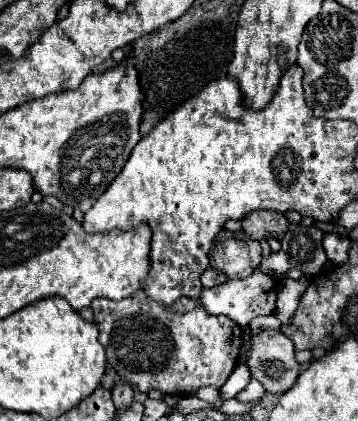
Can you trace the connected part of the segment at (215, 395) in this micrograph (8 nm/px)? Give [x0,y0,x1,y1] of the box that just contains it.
[195,386,223,404]

